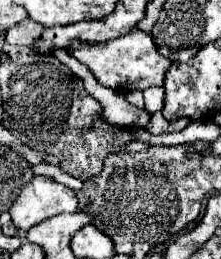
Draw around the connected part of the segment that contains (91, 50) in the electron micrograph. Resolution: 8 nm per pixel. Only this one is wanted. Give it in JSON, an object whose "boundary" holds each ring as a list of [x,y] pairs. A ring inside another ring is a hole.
{"boundary":[[[136,27],[118,39],[106,41],[106,43],[74,43],[74,47],[70,49],[70,55],[74,55],[78,61],[82,61],[92,75],[98,79],[98,83],[102,83],[104,87],[110,89],[120,89],[124,93],[128,91],[144,91],[148,87],[162,87],[164,83],[164,75],[170,67],[170,59],[162,57],[156,51],[156,45],[152,41],[152,37],[148,33],[138,31]]]}

